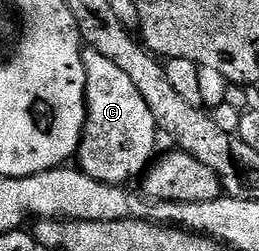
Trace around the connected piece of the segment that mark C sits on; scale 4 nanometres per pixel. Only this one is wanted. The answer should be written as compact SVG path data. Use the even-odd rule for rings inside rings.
M84 48L83 62L87 76L87 121L79 139L77 165L85 175L101 183L123 185L130 177L138 178L156 156L153 111L141 99L141 91L137 91L133 79L117 63L105 59L101 51Z

